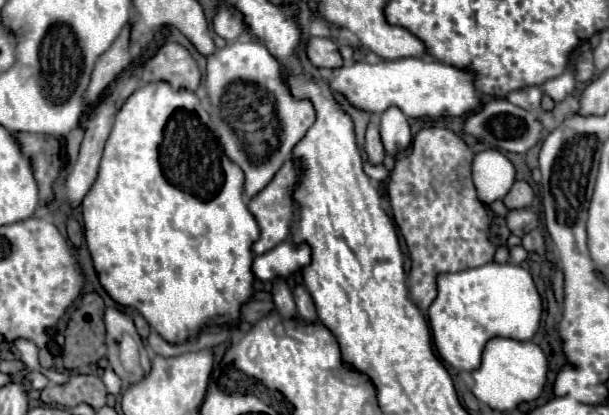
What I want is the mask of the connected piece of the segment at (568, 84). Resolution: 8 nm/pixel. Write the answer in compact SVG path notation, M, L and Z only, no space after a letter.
M565 72L565 74L557 76L557 78L551 78L551 80L543 82L541 88L543 88L543 92L545 92L555 104L559 104L559 102L563 102L563 100L575 90L575 76L573 76L571 72Z

